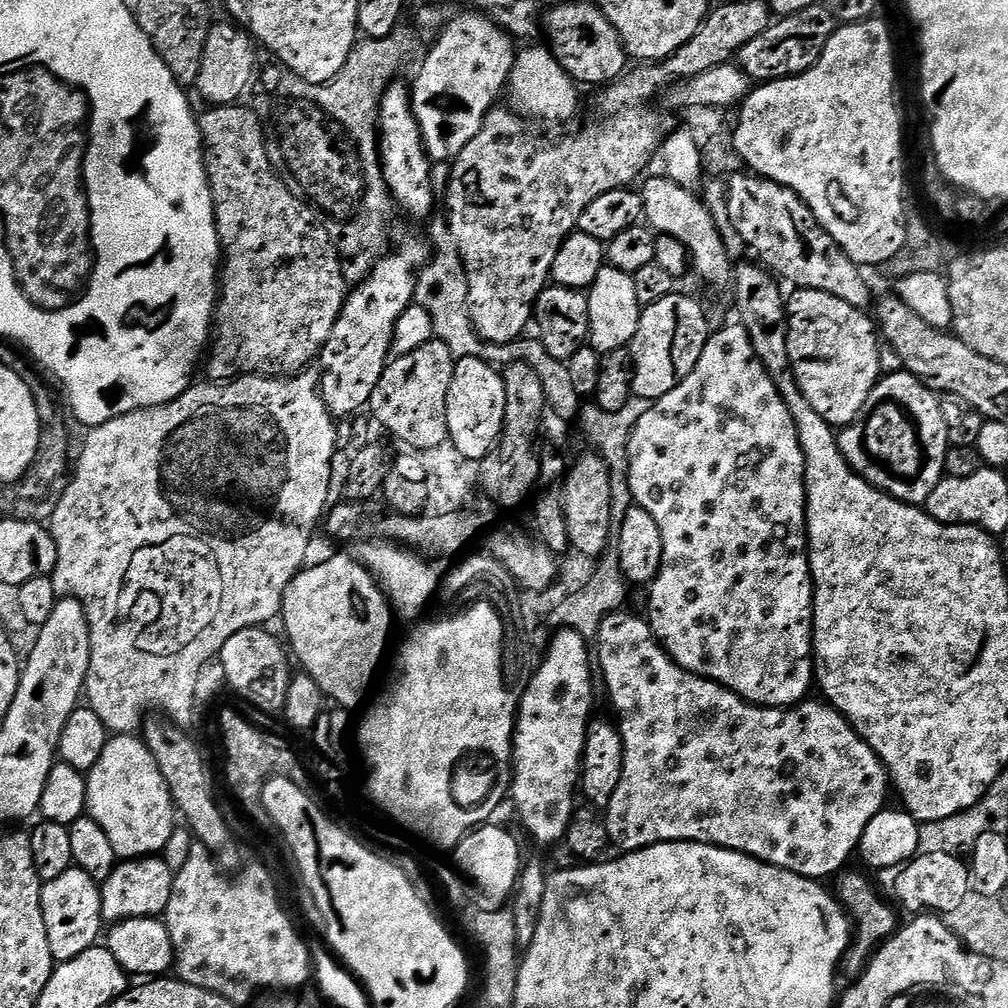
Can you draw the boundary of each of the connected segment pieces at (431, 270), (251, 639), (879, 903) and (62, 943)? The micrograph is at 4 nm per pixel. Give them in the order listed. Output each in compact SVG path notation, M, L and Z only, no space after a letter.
M429 262L421 266L416 274L416 299L414 301L422 310L426 310L432 319L433 337L446 346L450 346L450 354L457 358L469 356L479 360L489 360L497 362L501 360L501 365L513 364L516 360L521 360L527 364L536 362L542 356L542 349L539 339L521 338L515 340L513 344L501 344L490 347L488 341L482 340L476 332L476 327L472 325L470 310L468 309L468 299L470 298L470 282L466 278L466 266L459 262L453 264L435 264Z
M264 626L238 630L238 634L234 634L234 638L229 638L226 646L222 646L218 663L223 683L229 684L242 699L249 700L254 707L261 708L264 712L280 714L284 711L286 686L289 685L294 668L281 637L271 636L268 630Z
M845 871L835 881L837 884L836 888L834 887L835 895L838 897L845 913L850 917L851 923L854 925L854 946L849 946L844 951L844 956L840 960L840 967L836 969L836 990L840 994L854 987L860 975L868 967L868 962L874 955L873 949L881 942L887 940L889 936L893 935L898 928L898 923L896 924L897 909L895 907L892 909L887 904L889 901L881 895L878 888L878 893L876 893L875 886L862 873L847 872Z
M73 866L58 878L43 881L40 890L42 914L46 922L46 938L50 938L50 954L53 961L63 962L78 958L86 950L97 947L106 921L102 914L101 885L86 870Z

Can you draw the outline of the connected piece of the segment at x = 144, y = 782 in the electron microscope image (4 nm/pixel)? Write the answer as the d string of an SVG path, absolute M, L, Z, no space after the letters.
M132 734L113 735L86 779L87 815L106 830L117 857L138 860L142 856L163 853L166 842L170 842L170 834L178 826L178 813L162 778L162 770L158 770L158 762L154 762L143 739Z

